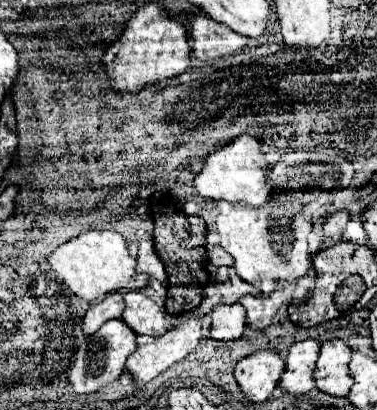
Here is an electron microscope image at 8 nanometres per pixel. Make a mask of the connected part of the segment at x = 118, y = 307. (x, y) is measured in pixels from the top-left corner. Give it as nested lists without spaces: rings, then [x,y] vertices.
[[[114,292],[114,294],[108,294],[102,302],[98,302],[96,306],[92,306],[84,320],[82,320],[82,332],[86,336],[92,336],[96,334],[102,324],[106,324],[108,320],[114,320],[114,318],[120,318],[124,310],[124,300],[122,300],[122,294],[120,292]]]

